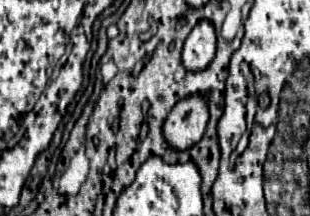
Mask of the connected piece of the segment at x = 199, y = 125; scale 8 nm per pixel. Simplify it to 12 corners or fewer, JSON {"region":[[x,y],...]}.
{"region":[[191,94],[177,102],[163,126],[175,150],[203,138],[207,98]]}

